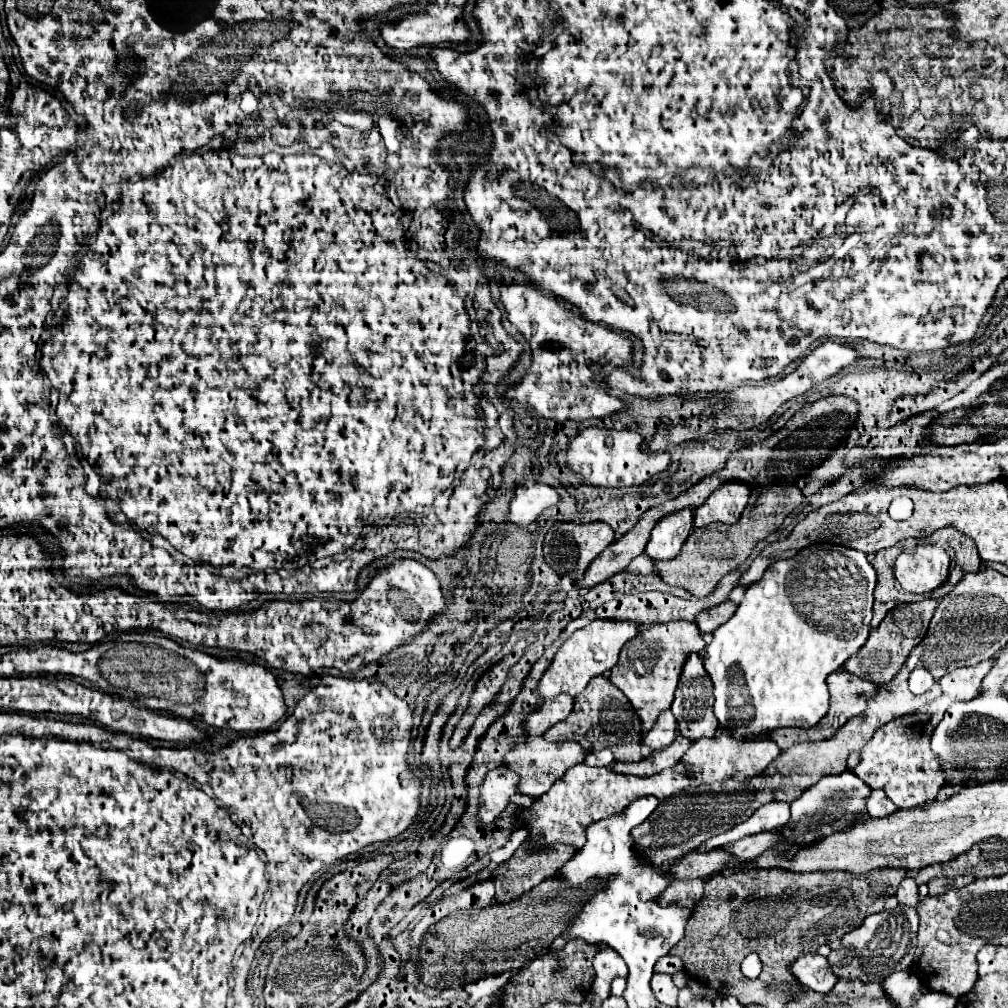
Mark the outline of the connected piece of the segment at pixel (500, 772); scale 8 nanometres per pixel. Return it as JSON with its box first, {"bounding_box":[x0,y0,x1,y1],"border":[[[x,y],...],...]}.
{"bounding_box":[478,766,516,824],"border":[[[498,766],[490,770],[480,788],[480,804],[478,804],[478,818],[482,824],[496,822],[500,812],[506,808],[508,798],[516,794],[516,774],[506,766]]]}

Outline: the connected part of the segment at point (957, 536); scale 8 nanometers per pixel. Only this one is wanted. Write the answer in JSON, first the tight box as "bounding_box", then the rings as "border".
{"bounding_box":[928,528,980,586],"border":[[[944,528],[944,530],[938,530],[934,536],[928,538],[930,544],[936,544],[936,542],[944,542],[946,546],[950,546],[950,550],[954,552],[954,562],[950,566],[950,574],[946,578],[946,582],[950,586],[954,586],[966,572],[978,572],[980,568],[980,556],[978,556],[978,550],[974,546],[972,540],[968,540],[966,536],[962,536],[956,528]]]}

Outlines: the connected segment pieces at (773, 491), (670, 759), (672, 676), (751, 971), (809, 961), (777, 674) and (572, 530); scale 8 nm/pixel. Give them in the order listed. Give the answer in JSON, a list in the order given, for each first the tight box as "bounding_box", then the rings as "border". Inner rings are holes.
[{"bounding_box":[656,484,802,598],"border":[[[770,484],[766,488],[758,488],[758,494],[754,494],[740,514],[740,520],[736,524],[724,524],[714,522],[702,528],[694,528],[690,532],[690,538],[682,544],[682,550],[672,560],[656,560],[656,574],[662,578],[662,582],[670,586],[680,586],[688,590],[692,596],[702,598],[708,592],[714,590],[718,580],[740,566],[748,554],[752,552],[754,544],[762,538],[766,538],[770,532],[776,532],[778,526],[784,522],[784,518],[802,504],[802,492],[796,484]],[[786,506],[786,514],[784,514]]]},{"bounding_box":[611,734,692,776],"border":[[[676,734],[676,740],[668,746],[664,746],[662,750],[656,750],[652,752],[648,758],[642,758],[640,762],[616,762],[611,770],[622,774],[636,774],[636,776],[650,776],[650,774],[656,774],[668,766],[674,766],[680,756],[690,748],[692,740],[684,738],[682,734]]]},{"bounding_box":[610,622,704,738],"border":[[[668,622],[668,624],[654,624],[648,626],[640,636],[632,638],[632,642],[626,642],[620,650],[620,658],[616,666],[610,670],[610,682],[624,692],[624,696],[634,706],[642,730],[640,738],[648,734],[648,730],[654,726],[658,714],[662,710],[668,710],[674,698],[674,690],[680,678],[680,666],[684,664],[684,658],[690,652],[702,652],[704,650],[704,638],[694,622]]]},{"bounding_box":[742,954,762,978],"border":[[[750,954],[750,956],[744,958],[744,962],[742,962],[742,972],[744,972],[744,976],[748,976],[748,978],[758,978],[758,974],[762,972],[762,962],[760,962],[758,954]]]},{"bounding_box":[790,954,838,992],"border":[[[806,954],[802,958],[798,958],[794,962],[794,966],[790,966],[790,972],[810,990],[816,992],[828,992],[832,990],[832,986],[836,984],[838,976],[832,972],[832,966],[828,964],[828,960],[820,954]]]},{"bounding_box":[704,544,876,736],"border":[[[812,544],[808,548],[802,548],[798,554],[794,554],[792,558],[786,560],[776,560],[768,566],[768,570],[764,572],[764,576],[750,584],[746,588],[744,600],[738,604],[734,616],[724,622],[722,626],[718,626],[714,630],[714,640],[712,644],[706,648],[706,658],[704,658],[704,668],[708,670],[712,682],[714,682],[714,714],[720,722],[720,726],[730,728],[732,734],[736,736],[746,736],[746,734],[766,734],[772,728],[784,728],[784,726],[796,726],[796,728],[810,728],[814,726],[820,718],[824,718],[824,714],[828,712],[828,688],[826,688],[826,676],[836,672],[852,654],[856,654],[862,644],[866,642],[868,634],[870,634],[870,620],[872,620],[872,592],[876,586],[876,570],[868,560],[868,554],[860,552],[860,550],[852,550],[852,548],[844,548],[844,546],[836,546],[836,544]]]},{"bounding_box":[542,522,614,580],"border":[[[552,522],[548,534],[544,536],[542,552],[546,564],[560,576],[568,576],[572,580],[582,578],[588,564],[610,544],[614,542],[614,530],[606,522]]]}]

